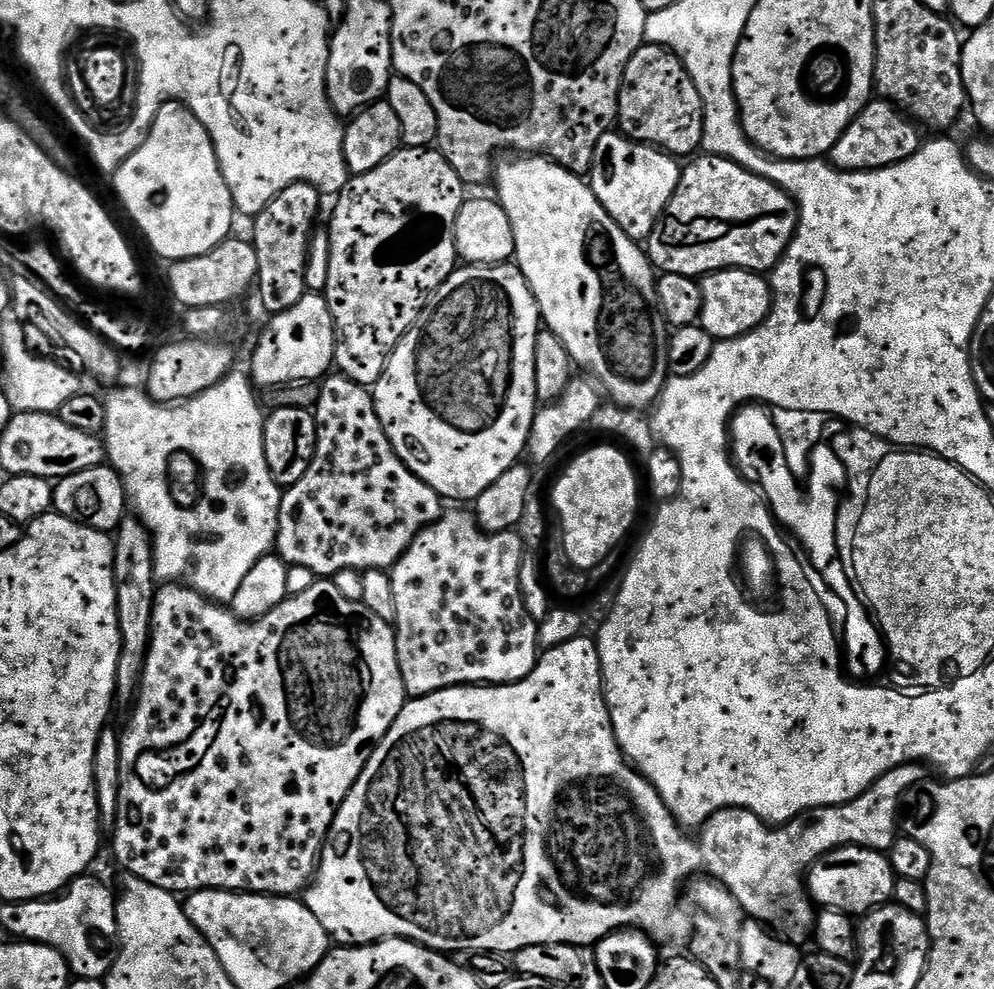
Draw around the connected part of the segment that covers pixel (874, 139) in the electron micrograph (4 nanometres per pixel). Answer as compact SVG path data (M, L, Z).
M883 98L873 99L860 112L855 123L844 132L830 153L832 167L841 172L874 172L910 159L922 147L921 129L895 104Z

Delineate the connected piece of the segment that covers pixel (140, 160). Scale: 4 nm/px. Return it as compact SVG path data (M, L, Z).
M161 103L156 110L156 121L143 137L140 148L114 173L116 192L149 246L162 259L175 262L205 256L233 235L232 223L238 220L236 203L232 201L230 186L218 162L216 143L185 104Z

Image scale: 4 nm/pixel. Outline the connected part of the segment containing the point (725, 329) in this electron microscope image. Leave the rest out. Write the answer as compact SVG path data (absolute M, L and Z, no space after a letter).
M723 268L720 272L709 272L700 280L700 289L702 314L698 323L716 342L747 336L767 320L772 310L769 281L761 273L749 272L747 268Z

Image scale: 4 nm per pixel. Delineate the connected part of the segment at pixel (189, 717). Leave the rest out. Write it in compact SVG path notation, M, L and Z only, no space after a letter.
M320 578L310 590L289 595L270 614L253 621L240 619L231 607L208 599L191 586L165 583L156 593L152 639L135 700L136 717L120 736L120 795L114 805L116 833L112 836L112 852L125 868L123 871L173 894L221 888L224 892L255 892L292 898L303 893L313 879L336 811L346 794L350 794L354 782L358 782L376 745L386 738L390 726L394 726L406 703L406 693L396 653L395 627L359 599L351 600L336 582Z

